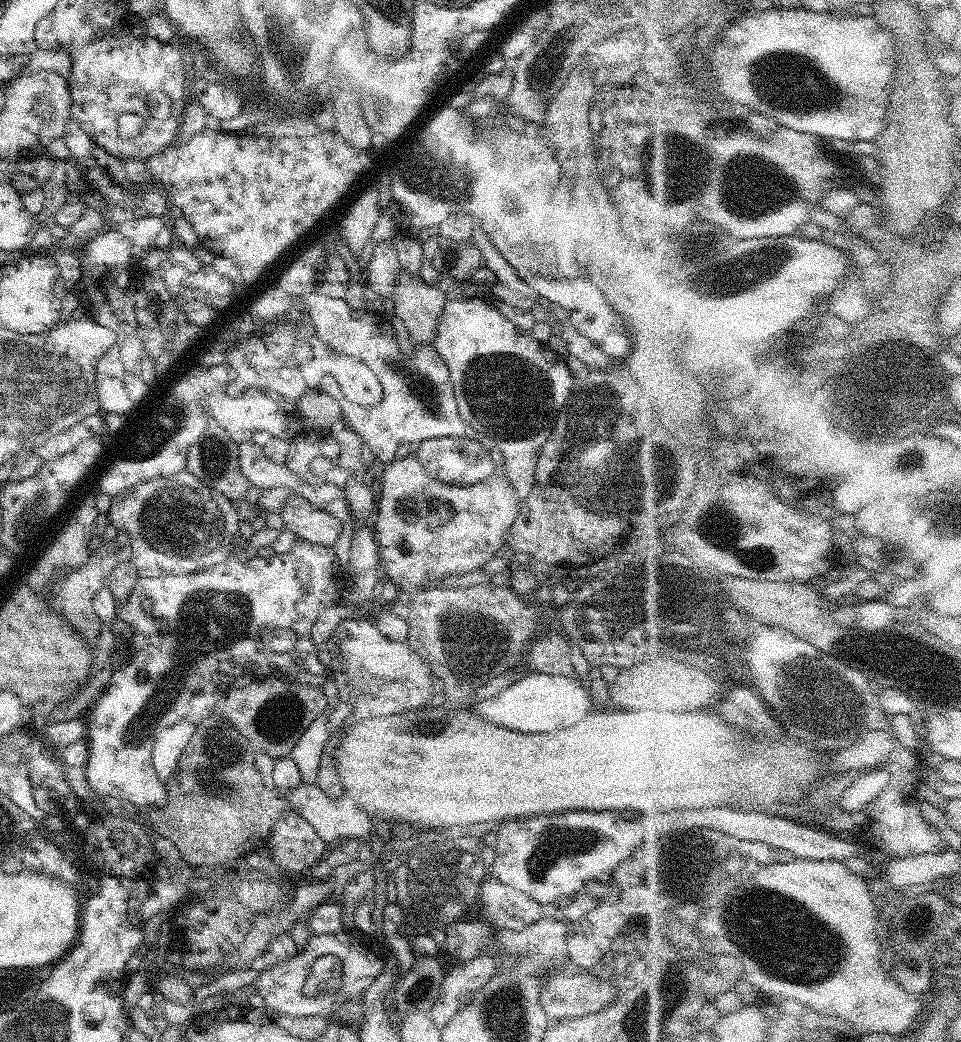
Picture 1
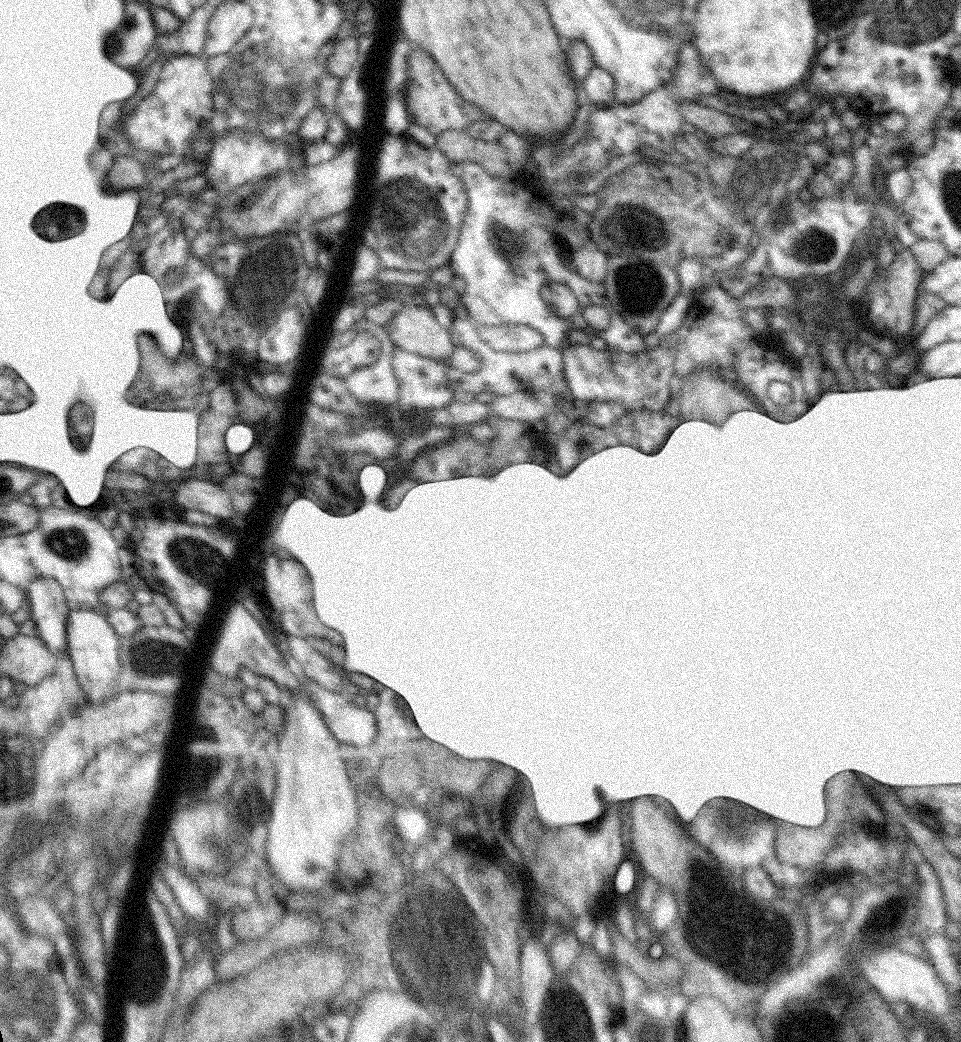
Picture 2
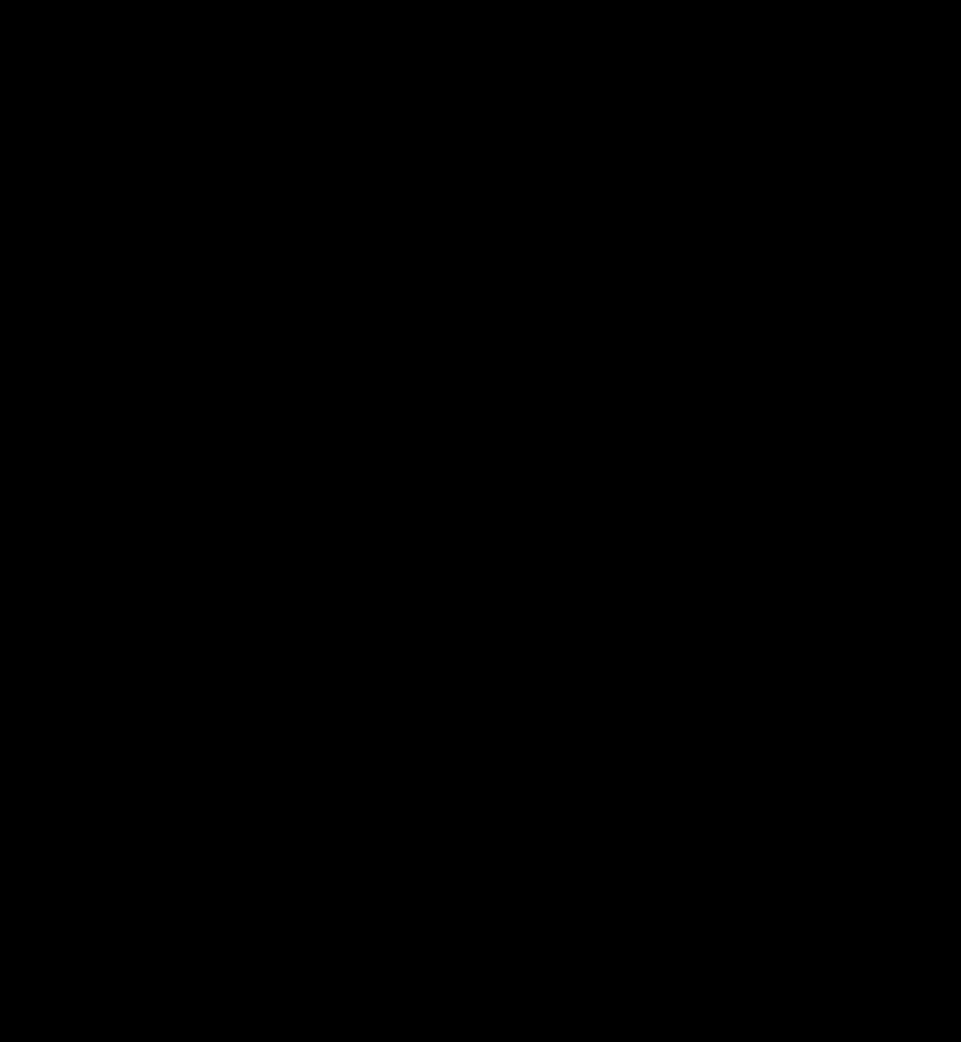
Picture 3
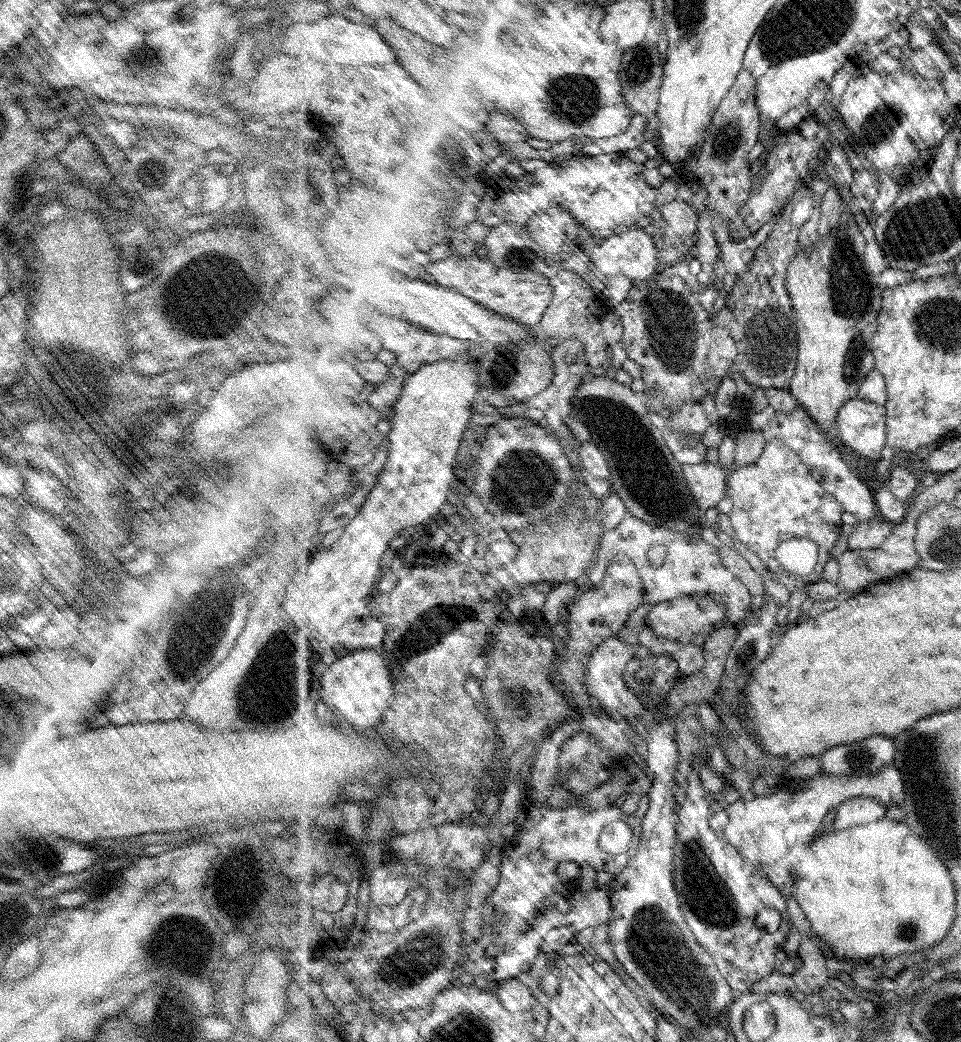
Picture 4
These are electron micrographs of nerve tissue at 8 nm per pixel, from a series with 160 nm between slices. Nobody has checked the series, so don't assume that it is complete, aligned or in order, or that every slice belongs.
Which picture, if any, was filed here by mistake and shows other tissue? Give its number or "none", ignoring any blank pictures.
none

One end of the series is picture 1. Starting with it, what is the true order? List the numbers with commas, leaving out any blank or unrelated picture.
1, 2, 4

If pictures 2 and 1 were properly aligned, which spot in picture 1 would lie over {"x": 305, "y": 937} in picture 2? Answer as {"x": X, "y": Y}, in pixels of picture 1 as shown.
{"x": 861, "y": 258}

